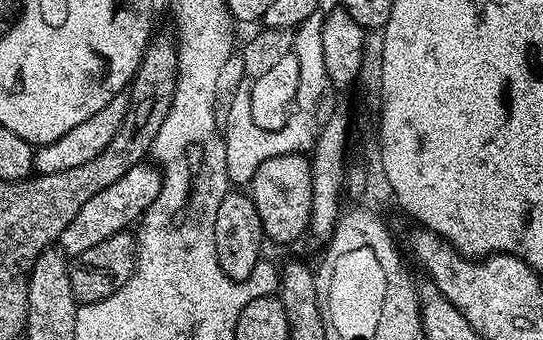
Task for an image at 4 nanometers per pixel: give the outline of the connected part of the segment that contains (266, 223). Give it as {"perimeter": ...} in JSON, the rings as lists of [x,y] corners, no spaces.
{"perimeter":[[[288,153],[263,159],[251,182],[251,196],[255,211],[259,211],[261,226],[271,242],[289,245],[301,236],[305,237],[311,219],[311,167],[305,153]]]}

